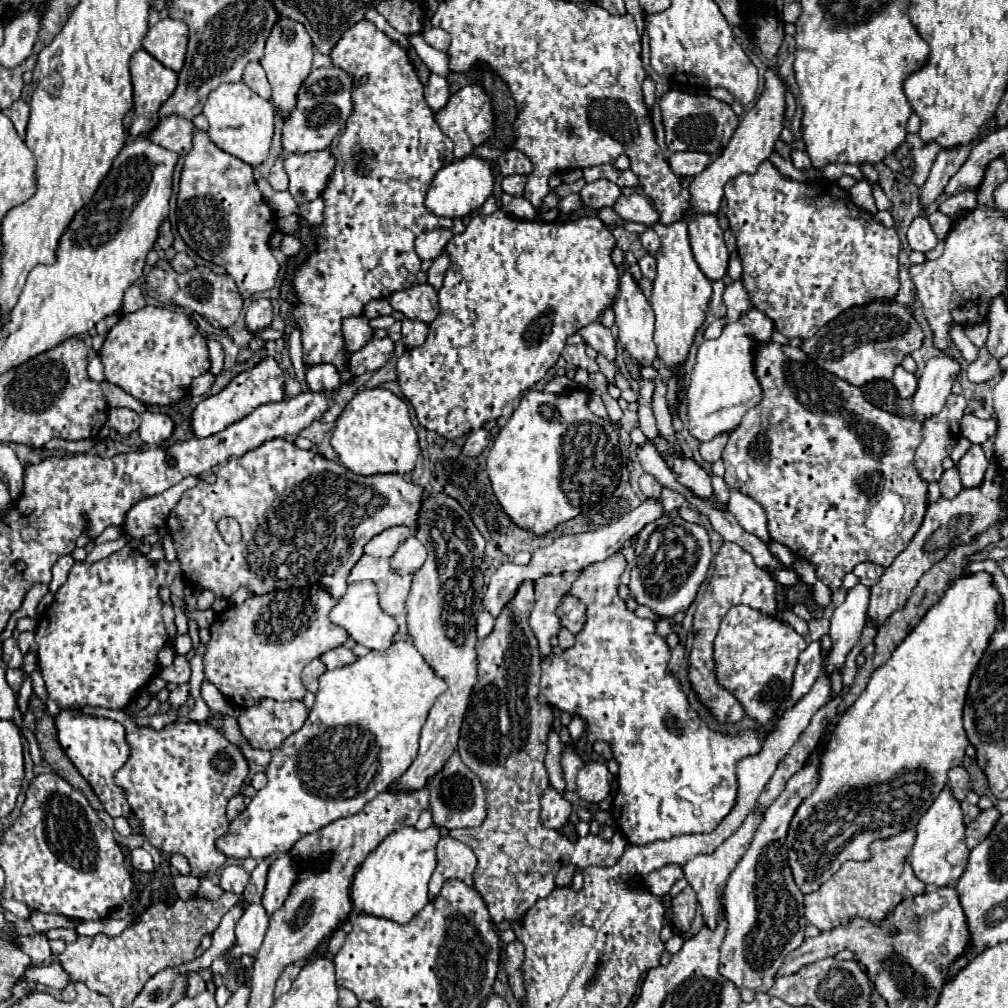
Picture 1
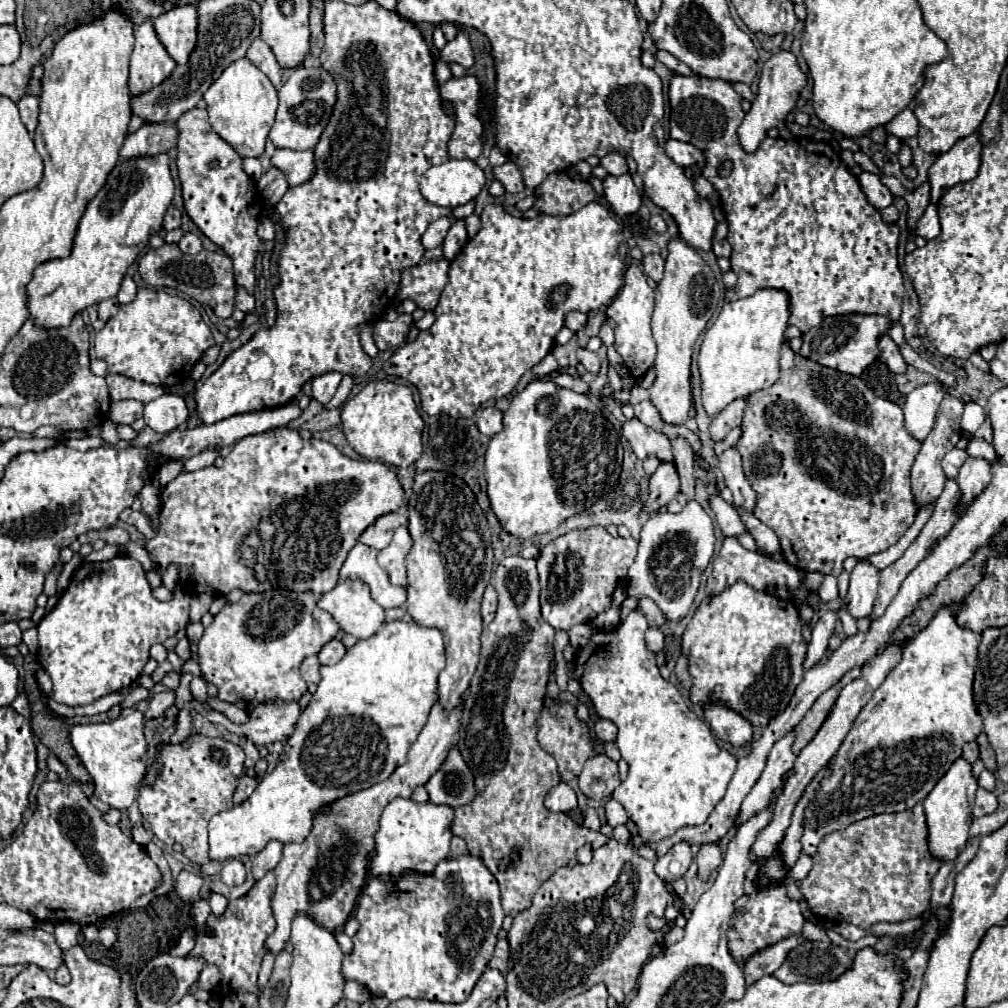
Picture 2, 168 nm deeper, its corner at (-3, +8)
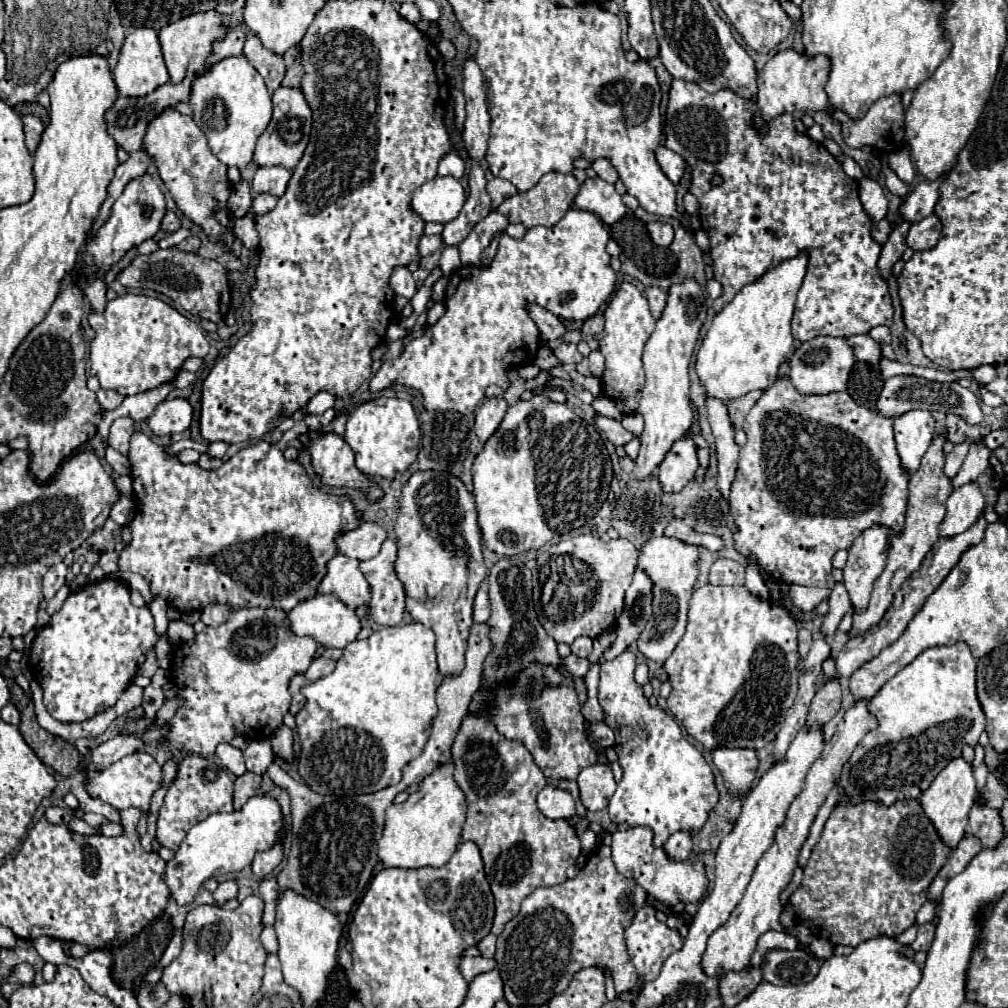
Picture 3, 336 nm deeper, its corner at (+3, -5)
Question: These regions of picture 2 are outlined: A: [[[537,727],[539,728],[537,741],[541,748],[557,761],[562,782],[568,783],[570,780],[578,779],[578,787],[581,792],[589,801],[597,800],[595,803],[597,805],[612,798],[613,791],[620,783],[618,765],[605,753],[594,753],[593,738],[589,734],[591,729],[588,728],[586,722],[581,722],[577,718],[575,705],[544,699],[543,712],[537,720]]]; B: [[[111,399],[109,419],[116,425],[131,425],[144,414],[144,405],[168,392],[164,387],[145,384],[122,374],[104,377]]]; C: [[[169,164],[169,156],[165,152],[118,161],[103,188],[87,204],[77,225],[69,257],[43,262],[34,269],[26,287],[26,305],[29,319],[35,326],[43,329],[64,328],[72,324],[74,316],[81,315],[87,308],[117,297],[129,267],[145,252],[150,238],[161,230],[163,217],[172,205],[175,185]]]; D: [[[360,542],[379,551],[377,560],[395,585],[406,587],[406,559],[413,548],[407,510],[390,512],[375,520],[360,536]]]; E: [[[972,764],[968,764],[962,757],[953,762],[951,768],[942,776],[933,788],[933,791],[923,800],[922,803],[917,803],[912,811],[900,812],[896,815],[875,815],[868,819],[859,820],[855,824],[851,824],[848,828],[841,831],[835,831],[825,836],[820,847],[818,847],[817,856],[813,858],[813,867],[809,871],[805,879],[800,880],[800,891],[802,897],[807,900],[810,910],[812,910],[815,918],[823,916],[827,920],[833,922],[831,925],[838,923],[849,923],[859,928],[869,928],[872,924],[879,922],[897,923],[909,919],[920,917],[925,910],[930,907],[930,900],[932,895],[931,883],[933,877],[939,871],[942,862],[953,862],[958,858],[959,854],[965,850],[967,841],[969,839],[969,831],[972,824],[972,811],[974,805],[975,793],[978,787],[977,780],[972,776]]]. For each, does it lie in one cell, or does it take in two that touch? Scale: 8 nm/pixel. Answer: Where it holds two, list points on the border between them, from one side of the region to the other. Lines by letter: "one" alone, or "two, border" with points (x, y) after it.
A: two, border (595, 754), (584, 762), (578, 778)
B: two, border (111, 401), (132, 398), (144, 404)
C: one
D: two, border (407, 526), (401, 525), (393, 533), (390, 542), (379, 551)
E: two, border (922, 803), (925, 816), (927, 851), (933, 858), (941, 862)

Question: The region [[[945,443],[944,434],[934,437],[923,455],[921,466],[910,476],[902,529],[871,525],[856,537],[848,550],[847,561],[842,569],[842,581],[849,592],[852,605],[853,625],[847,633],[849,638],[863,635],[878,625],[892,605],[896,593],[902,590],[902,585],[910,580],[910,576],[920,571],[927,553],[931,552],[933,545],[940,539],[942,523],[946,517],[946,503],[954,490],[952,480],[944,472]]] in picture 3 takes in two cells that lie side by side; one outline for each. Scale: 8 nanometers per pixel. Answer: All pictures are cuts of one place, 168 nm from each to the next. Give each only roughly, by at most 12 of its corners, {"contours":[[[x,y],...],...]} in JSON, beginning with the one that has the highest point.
{"contours":[[[944,434],[910,476],[901,530],[849,638],[878,625],[940,539],[954,490]],[[871,525],[848,550],[842,581],[852,611],[866,609],[887,564],[885,525]]]}

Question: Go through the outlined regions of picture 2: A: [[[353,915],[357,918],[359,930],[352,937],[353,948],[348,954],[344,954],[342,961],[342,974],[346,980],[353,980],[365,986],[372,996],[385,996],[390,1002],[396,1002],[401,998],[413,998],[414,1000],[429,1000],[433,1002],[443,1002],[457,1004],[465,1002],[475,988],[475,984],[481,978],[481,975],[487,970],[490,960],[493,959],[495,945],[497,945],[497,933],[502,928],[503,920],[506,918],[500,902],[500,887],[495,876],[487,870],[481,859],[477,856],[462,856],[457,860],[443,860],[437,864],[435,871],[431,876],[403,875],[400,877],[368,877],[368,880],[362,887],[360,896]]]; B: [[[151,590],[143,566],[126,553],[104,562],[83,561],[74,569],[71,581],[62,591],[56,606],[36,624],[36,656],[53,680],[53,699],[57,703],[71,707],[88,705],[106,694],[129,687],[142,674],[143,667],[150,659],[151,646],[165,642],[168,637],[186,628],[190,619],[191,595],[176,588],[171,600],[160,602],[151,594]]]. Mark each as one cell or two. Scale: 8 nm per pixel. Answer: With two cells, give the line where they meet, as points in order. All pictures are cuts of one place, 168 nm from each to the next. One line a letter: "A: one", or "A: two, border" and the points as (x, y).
A: one
B: one

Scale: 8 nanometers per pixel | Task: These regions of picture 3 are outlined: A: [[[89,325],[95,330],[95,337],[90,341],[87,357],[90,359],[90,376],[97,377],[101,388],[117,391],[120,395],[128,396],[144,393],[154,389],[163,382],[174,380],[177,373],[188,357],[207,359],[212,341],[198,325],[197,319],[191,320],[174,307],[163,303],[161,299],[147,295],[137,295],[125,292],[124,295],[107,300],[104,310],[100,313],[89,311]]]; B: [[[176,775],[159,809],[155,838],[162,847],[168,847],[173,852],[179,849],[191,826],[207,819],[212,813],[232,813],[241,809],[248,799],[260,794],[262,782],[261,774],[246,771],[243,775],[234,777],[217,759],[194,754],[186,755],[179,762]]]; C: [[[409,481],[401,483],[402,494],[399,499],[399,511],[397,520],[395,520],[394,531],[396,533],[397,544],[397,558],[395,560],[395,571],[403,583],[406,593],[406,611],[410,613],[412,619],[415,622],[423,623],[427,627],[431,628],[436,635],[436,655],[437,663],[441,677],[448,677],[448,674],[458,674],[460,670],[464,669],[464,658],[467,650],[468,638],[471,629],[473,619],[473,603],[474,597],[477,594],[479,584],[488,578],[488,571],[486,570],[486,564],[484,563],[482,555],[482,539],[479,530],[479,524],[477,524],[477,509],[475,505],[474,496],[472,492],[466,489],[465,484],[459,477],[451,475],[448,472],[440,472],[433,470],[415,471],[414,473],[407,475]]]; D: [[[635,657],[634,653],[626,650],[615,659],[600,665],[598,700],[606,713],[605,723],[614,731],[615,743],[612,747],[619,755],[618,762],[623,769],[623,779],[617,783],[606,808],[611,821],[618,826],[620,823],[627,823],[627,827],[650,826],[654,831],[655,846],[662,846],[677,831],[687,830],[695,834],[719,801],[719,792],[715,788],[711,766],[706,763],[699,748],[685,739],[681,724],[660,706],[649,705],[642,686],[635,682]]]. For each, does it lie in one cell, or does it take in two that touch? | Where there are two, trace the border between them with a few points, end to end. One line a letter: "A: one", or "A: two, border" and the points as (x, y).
A: one
B: two, border (235, 777), (233, 779), (231, 795), (234, 809)
C: one
D: one

